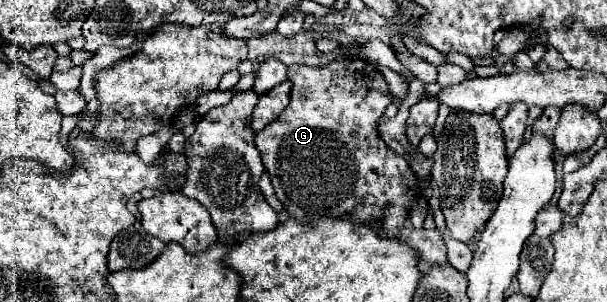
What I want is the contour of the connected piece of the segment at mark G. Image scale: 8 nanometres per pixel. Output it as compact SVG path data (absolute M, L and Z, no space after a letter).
M339 56L323 68L295 64L289 68L289 80L293 82L289 106L275 122L267 124L267 128L255 136L263 166L287 214L303 224L325 216L347 218L353 224L373 226L379 236L399 238L403 222L413 202L419 198L419 184L407 160L397 156L377 134L377 120L391 104L389 88L381 72L361 58Z

